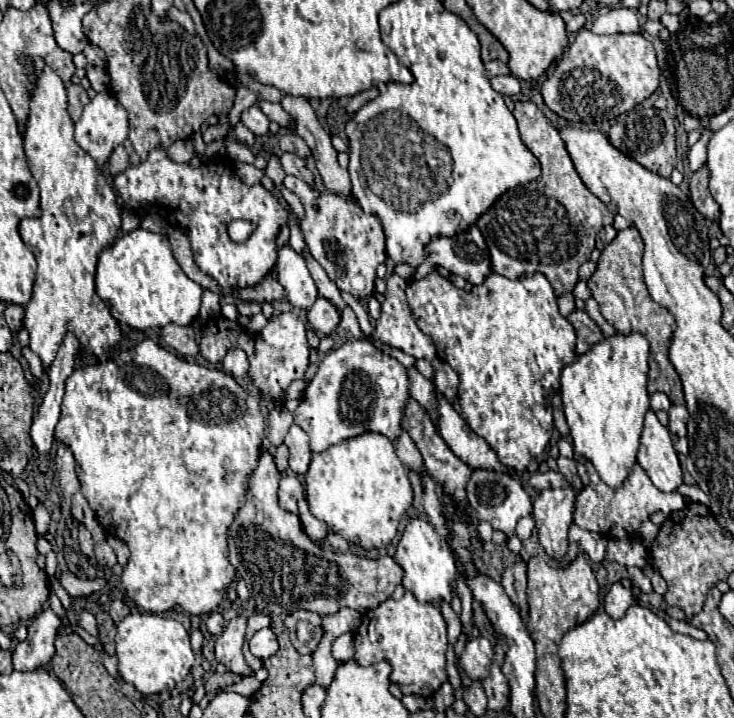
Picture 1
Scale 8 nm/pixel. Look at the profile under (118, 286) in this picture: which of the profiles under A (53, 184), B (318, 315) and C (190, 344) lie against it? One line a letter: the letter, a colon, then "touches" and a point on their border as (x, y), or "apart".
A: touches (95, 286)
B: apart
C: touches (177, 324)

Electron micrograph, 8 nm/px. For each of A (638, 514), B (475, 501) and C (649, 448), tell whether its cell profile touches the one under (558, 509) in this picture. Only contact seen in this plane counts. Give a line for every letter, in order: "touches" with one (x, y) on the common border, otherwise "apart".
A: touches (573, 507)
B: touches (531, 505)
C: apart

